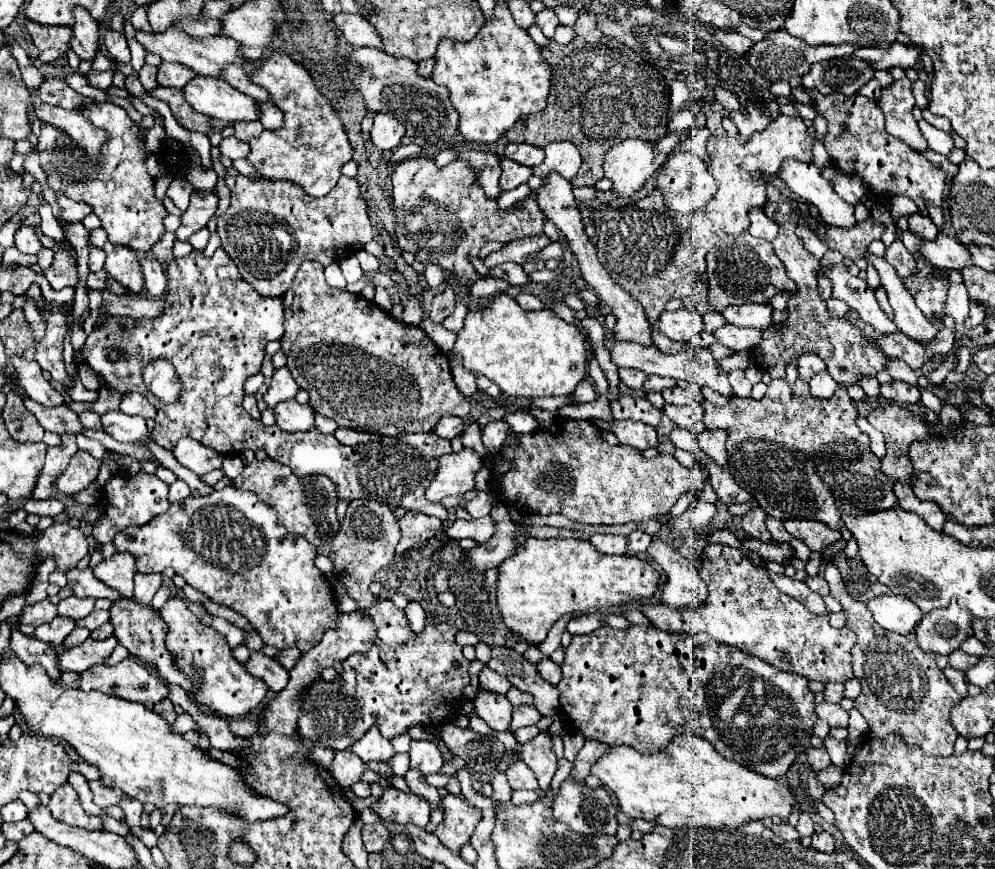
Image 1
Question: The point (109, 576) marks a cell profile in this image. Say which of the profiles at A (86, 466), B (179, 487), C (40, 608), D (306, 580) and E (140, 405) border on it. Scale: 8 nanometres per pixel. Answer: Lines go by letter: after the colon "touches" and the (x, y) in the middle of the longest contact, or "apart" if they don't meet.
A: apart
B: apart
C: apart
D: touches (132, 556)
E: apart

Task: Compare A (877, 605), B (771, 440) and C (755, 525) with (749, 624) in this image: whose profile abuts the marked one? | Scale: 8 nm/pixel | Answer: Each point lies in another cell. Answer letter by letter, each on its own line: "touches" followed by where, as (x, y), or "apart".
A: apart
B: apart
C: apart

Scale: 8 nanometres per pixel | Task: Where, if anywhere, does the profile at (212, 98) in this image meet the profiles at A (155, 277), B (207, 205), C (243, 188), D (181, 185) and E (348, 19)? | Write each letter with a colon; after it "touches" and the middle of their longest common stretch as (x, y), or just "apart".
A: apart
B: apart
C: apart
D: apart
E: apart

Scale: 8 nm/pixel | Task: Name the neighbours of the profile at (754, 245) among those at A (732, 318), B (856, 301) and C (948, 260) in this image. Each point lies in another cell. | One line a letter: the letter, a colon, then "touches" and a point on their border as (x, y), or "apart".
A: touches (744, 303)
B: apart
C: apart

